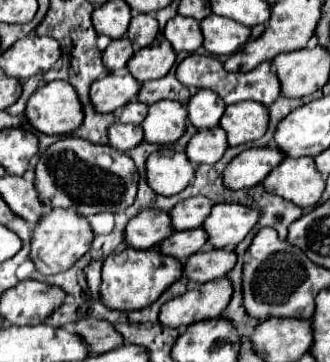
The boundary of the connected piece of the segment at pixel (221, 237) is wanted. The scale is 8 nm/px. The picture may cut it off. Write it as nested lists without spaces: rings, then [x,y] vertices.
[[[236,202],[216,204],[202,228],[208,232],[208,242],[214,248],[236,246],[260,222],[258,216],[262,216],[262,212],[258,212],[254,206],[244,206]]]

